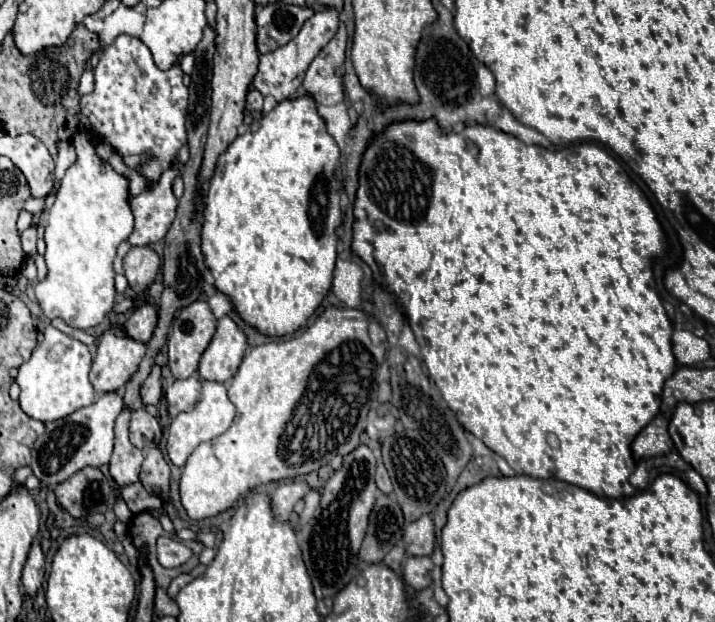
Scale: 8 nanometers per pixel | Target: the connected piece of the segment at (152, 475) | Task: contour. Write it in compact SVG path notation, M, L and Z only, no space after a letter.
M154 444L144 458L140 482L148 492L162 492L164 496L168 496L168 478L170 478L168 462L164 460L164 454L158 448L158 444Z

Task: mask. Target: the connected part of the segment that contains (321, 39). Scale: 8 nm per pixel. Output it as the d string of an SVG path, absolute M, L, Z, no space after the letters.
M326 8L322 12L316 12L312 18L308 18L300 30L300 34L296 38L292 38L286 46L280 46L278 50L270 52L270 54L262 54L260 56L260 64L258 64L258 72L256 72L256 80L254 86L264 94L272 94L278 102L288 98L292 92L296 92L302 86L306 68L310 66L310 62L314 60L314 56L332 40L332 36L338 30L338 10L334 8Z

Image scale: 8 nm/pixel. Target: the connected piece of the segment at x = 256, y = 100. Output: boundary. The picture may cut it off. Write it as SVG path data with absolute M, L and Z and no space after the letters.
M256 88L250 90L248 96L246 96L246 108L248 108L248 110L258 110L258 112L260 112L260 110L262 110L262 98L264 98L264 96L262 96Z

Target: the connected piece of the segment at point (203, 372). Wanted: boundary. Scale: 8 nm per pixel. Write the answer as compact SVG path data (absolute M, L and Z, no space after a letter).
M222 316L218 320L216 334L202 354L198 372L204 380L226 382L236 374L244 352L248 348L246 334L238 328L238 324L230 316Z

